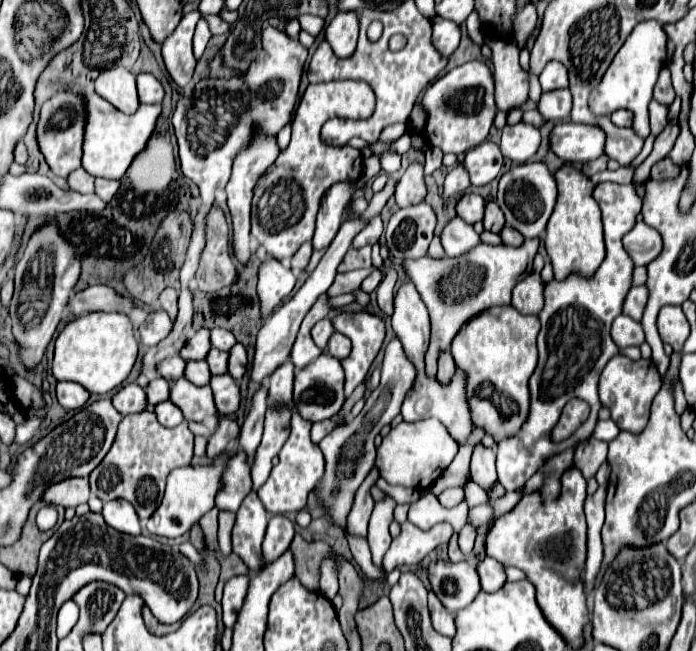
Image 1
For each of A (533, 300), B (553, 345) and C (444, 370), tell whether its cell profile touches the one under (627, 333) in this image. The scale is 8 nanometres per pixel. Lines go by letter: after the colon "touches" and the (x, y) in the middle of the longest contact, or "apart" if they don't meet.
A: apart
B: touches (610, 331)
C: apart

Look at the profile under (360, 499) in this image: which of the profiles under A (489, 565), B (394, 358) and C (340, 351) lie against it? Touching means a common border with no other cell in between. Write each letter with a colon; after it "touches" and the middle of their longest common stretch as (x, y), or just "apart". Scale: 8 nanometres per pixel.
A: apart
B: touches (353, 498)
C: apart

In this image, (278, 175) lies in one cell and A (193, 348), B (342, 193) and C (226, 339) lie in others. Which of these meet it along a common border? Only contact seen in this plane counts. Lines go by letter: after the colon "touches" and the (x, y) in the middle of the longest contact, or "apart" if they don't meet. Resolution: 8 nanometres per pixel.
A: apart
B: touches (322, 200)
C: apart

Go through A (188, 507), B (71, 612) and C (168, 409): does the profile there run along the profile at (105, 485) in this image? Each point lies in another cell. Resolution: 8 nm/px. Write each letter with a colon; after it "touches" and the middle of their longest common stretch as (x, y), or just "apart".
A: touches (164, 490)
B: apart
C: touches (166, 426)

